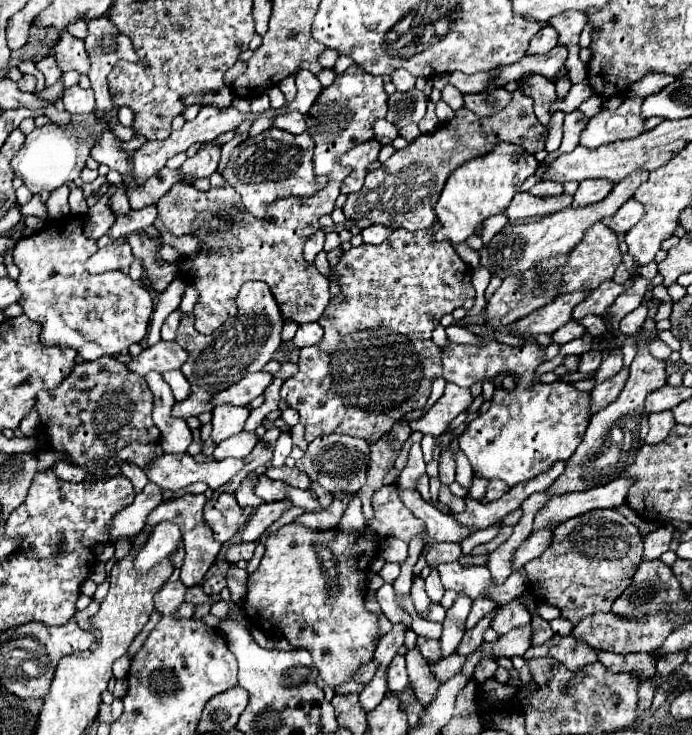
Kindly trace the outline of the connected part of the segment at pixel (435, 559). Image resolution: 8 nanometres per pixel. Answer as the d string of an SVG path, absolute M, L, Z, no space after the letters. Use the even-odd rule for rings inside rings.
M451 542L433 544L427 552L427 564L437 566L437 564L445 564L445 562L455 562L459 556L461 556L461 546L459 544L451 544Z

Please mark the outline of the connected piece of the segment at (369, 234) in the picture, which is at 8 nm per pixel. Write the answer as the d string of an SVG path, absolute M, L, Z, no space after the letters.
M369 226L369 228L361 230L361 236L363 236L365 244L381 244L389 236L389 232L391 230L385 226Z

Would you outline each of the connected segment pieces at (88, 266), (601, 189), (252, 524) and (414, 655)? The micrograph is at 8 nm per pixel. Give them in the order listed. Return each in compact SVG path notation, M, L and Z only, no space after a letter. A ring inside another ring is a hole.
M111 244L103 250L97 250L97 254L93 254L89 258L89 262L85 262L85 270L89 270L89 274L101 274L107 270L129 270L129 264L133 260L131 254L131 246L125 244Z
M585 180L579 184L575 196L573 196L573 208L583 208L589 204L597 204L601 200L605 200L611 192L613 184L609 184L607 180Z
M279 500L279 502L267 502L261 504L257 508L257 512L253 514L253 518L247 522L247 526L241 532L241 542L251 542L251 540L259 540L261 534L283 516L283 512L287 512L291 506L289 500Z
M411 648L411 650L405 654L405 658L407 658L409 682L411 682L411 686L413 686L415 694L417 694L417 700L419 700L423 706L427 706L429 702L433 702L433 698L435 698L435 694L437 694L437 686L441 686L443 682L437 680L437 678L431 674L431 670L429 670L425 658L421 656L421 652L419 652L417 648Z

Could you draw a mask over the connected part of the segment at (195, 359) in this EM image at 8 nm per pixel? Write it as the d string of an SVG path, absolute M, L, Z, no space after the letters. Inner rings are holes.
M245 282L237 294L237 308L237 322L225 322L213 334L199 334L193 326L193 314L181 314L177 342L189 352L189 358L181 366L181 372L191 382L191 396L175 402L173 416L189 418L199 416L201 412L211 412L213 404L209 402L209 398L213 398L213 394L219 394L233 382L239 382L249 372L263 370L263 366L281 348L283 314L281 308L277 308L277 300L273 298L265 282Z

